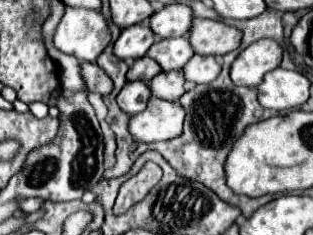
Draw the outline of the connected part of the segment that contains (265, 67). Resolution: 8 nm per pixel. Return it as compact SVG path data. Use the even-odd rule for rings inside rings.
M260 39L242 51L232 63L230 77L236 85L258 87L262 77L276 69L282 61L282 47L274 39Z

